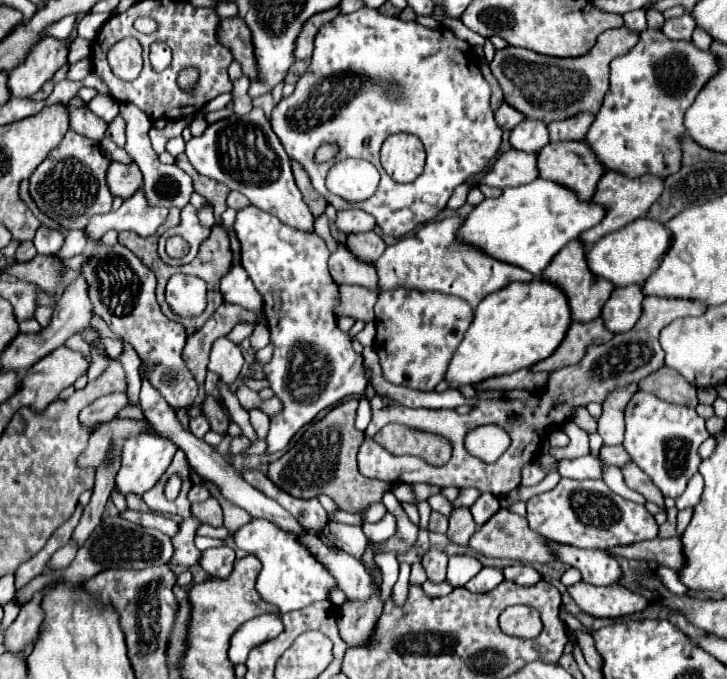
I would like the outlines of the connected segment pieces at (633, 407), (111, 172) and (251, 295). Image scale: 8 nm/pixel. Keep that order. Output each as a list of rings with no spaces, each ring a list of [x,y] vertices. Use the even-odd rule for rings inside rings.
[[[637,391],[625,409],[625,449],[631,459],[651,477],[651,481],[661,489],[665,497],[677,499],[691,475],[699,469],[699,445],[709,437],[705,429],[705,419],[697,415],[691,407],[673,405],[657,399],[647,391]]]
[[[111,163],[107,169],[107,187],[113,197],[121,197],[123,201],[129,199],[139,187],[143,185],[143,175],[135,163]]]
[[[233,265],[229,273],[221,277],[221,295],[227,303],[241,305],[245,309],[251,309],[261,315],[261,301],[259,301],[259,291],[255,285],[251,285],[251,279],[247,277],[245,269],[241,265]]]

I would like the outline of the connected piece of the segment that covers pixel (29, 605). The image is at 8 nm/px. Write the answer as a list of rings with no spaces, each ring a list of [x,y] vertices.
[[[47,589],[43,591],[37,591],[33,595],[31,601],[27,601],[23,607],[21,607],[21,613],[19,617],[13,621],[13,625],[7,629],[7,649],[9,651],[21,651],[31,639],[35,639],[43,619],[45,619],[45,611],[41,609],[41,601],[45,597]]]

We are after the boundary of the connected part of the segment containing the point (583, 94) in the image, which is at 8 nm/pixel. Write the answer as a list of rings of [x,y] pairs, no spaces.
[[[627,27],[609,29],[607,33],[599,35],[599,41],[587,55],[575,59],[547,57],[531,53],[529,49],[505,47],[495,53],[491,71],[505,93],[505,101],[511,107],[519,109],[529,119],[543,119],[545,123],[551,123],[559,119],[569,119],[579,111],[597,113],[603,105],[605,93],[609,91],[609,63],[615,57],[621,57],[631,51],[637,41],[639,33]]]

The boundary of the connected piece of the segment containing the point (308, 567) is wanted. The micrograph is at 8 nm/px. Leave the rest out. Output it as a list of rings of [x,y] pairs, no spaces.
[[[253,519],[237,533],[233,533],[233,537],[239,549],[245,549],[263,563],[263,569],[257,577],[257,591],[265,601],[275,603],[281,613],[303,609],[315,601],[323,601],[335,587],[335,579],[327,571],[323,571],[319,561],[315,561],[315,557],[295,537],[291,537],[291,533],[275,529],[271,521]]]

